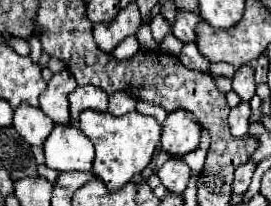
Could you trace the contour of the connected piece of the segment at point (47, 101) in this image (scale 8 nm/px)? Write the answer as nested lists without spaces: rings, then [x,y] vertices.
[[[62,70],[52,76],[48,82],[48,88],[42,92],[40,98],[40,108],[44,110],[46,116],[50,116],[54,122],[68,124],[70,114],[68,114],[68,94],[76,88],[74,76],[68,74],[68,70]]]

